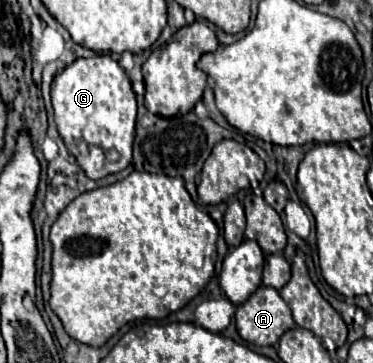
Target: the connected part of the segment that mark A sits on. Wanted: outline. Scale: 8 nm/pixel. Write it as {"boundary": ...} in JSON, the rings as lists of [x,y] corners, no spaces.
{"boundary":[[[258,286],[256,292],[236,306],[236,328],[242,340],[256,346],[276,346],[278,338],[292,330],[294,318],[276,288]]]}

